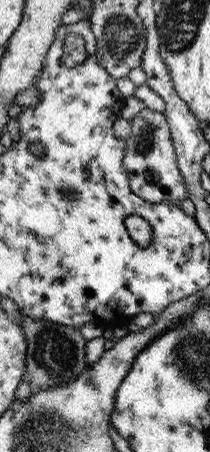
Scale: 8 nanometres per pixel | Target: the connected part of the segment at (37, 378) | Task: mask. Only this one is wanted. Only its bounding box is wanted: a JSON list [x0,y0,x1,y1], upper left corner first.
[21,314,89,391]

